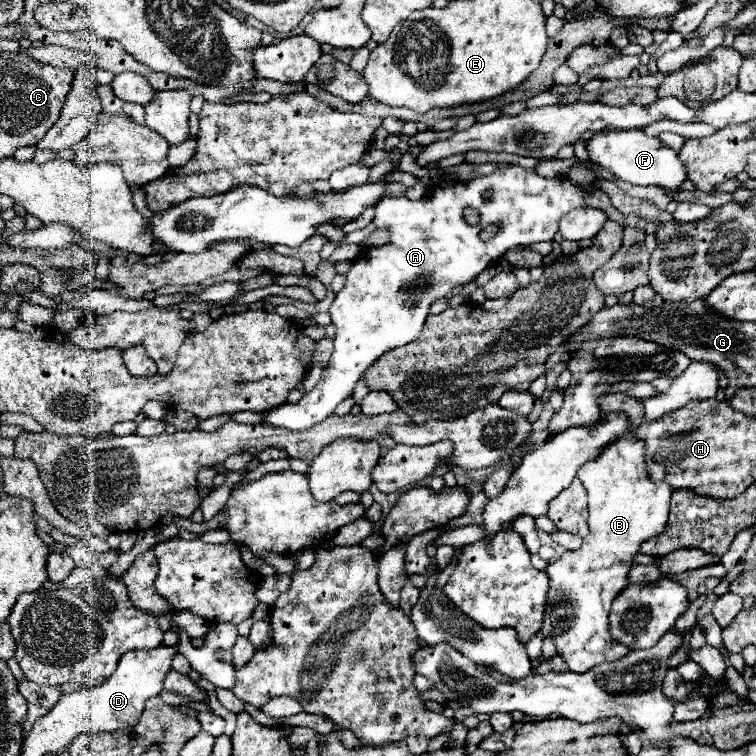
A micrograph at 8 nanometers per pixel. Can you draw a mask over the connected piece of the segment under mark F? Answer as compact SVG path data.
M630 130L630 132L598 132L594 138L586 142L586 150L590 154L590 160L608 168L616 178L632 182L632 184L656 184L670 190L676 190L686 180L686 168L682 168L682 162L678 156L660 144L658 138L644 136L642 130Z

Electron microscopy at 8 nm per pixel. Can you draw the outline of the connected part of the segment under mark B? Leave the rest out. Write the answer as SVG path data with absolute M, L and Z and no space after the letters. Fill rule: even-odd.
M608 394L608 396L600 396L598 402L600 402L600 420L596 424L602 424L604 416L608 416L612 412L620 412L620 414L626 414L630 428L618 440L606 444L594 460L588 460L586 464L580 466L578 478L584 484L584 488L588 490L590 534L584 538L580 550L566 552L564 558L550 562L546 568L546 574L550 576L550 592L548 592L546 616L544 616L542 630L546 636L550 636L550 632L552 632L552 636L556 638L556 652L560 656L564 656L564 660L568 662L568 668L572 672L586 672L602 662L614 662L622 654L626 654L626 652L610 652L610 648L616 646L608 632L610 606L612 606L612 600L616 598L616 594L628 586L626 576L628 576L628 570L632 568L632 556L638 552L640 544L646 542L648 538L658 536L664 530L666 520L668 520L670 494L672 494L670 484L652 482L648 476L648 468L646 468L646 460L644 460L644 442L636 438L636 430L644 420L642 400L626 396L626 394ZM568 576L572 576L572 578L578 576L578 580L576 582L552 582L552 580L564 580Z

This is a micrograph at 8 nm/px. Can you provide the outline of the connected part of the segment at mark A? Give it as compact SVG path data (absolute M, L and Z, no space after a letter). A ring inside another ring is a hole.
M506 166L502 170L496 170L490 176L480 176L470 182L442 180L442 186L440 184L432 186L430 194L424 194L420 200L408 200L404 196L402 198L382 198L376 206L374 226L378 230L386 230L390 234L390 242L380 248L362 250L348 272L348 282L342 292L336 294L336 300L330 306L332 324L336 326L334 352L332 352L328 366L322 372L320 382L314 386L314 390L306 392L296 404L286 402L286 404L280 404L278 408L264 412L262 424L286 428L286 430L306 430L306 428L312 428L318 422L322 422L326 416L330 416L336 410L336 406L344 398L348 398L352 394L356 382L362 378L366 368L376 358L380 358L388 350L404 346L420 336L422 324L428 316L428 306L432 302L450 294L450 290L456 284L470 282L490 262L504 256L510 248L530 246L530 244L542 242L542 240L552 240L554 234L558 232L560 218L578 206L584 206L584 192L578 186L574 186L568 178L542 178L534 170L528 170L522 166ZM486 190L492 190L492 200L488 200L488 202L484 202ZM466 208L478 210L478 214L480 214L478 224L472 226L464 220ZM488 226L496 226L496 232L490 238L482 238L480 232Z

